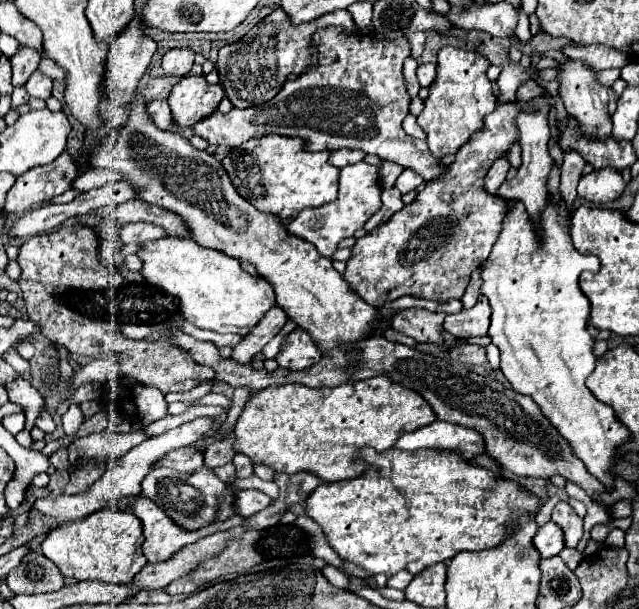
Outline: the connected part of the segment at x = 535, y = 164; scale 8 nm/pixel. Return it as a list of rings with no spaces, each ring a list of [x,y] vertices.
[[[536,96],[528,100],[518,114],[518,130],[520,130],[520,147],[522,165],[514,180],[506,180],[502,188],[498,188],[498,194],[506,200],[518,198],[526,204],[528,212],[536,212],[536,216],[542,212],[546,200],[548,200],[548,188],[546,180],[552,168],[552,158],[548,154],[548,140],[550,140],[550,128],[548,128],[548,114],[550,114],[550,98],[548,96]]]

